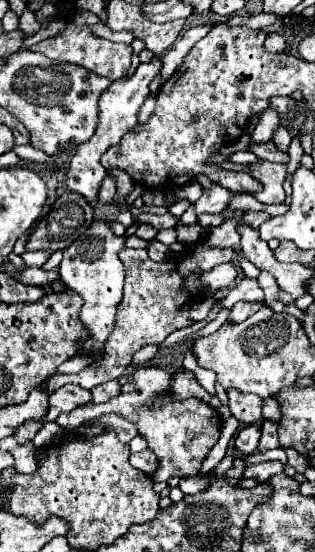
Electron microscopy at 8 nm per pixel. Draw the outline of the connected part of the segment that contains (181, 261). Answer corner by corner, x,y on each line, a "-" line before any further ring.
198,243
198,245
190,245
184,253
174,255
166,263
154,263
148,257
146,249
124,247
124,251
120,251
120,261
124,263
124,269
126,269
124,299
116,307
114,331
106,341
104,359
100,359
100,363
94,363
76,375
56,373
52,379
48,379
48,387
58,389
66,383
74,383
82,389
92,389
110,379
118,379
126,371
126,367
132,361
132,355
138,349
154,343
158,345
172,331
192,325
188,317
188,311
190,311
188,301
192,301
194,293
198,293
200,289
200,275
214,269
220,263
228,263
232,255
234,255
234,249
210,249
204,243

